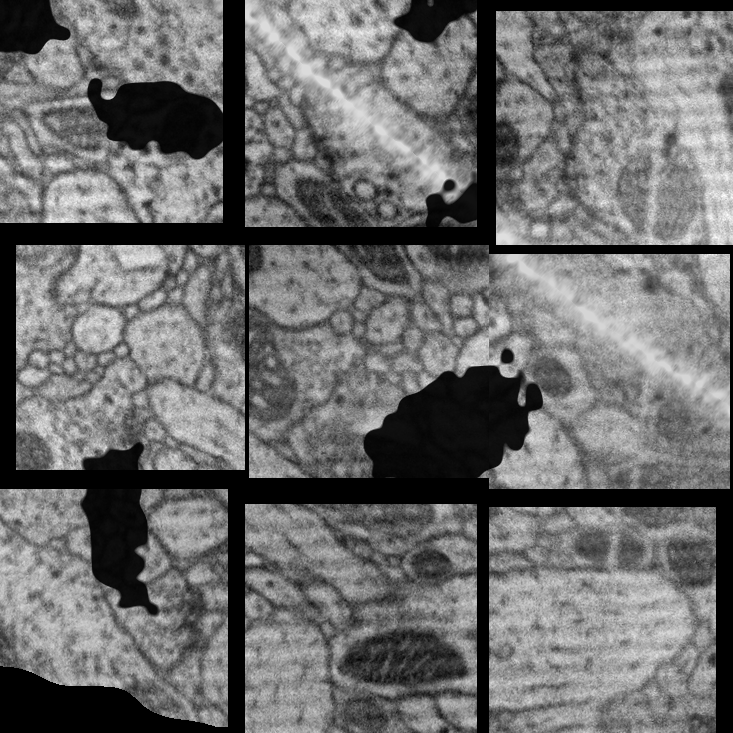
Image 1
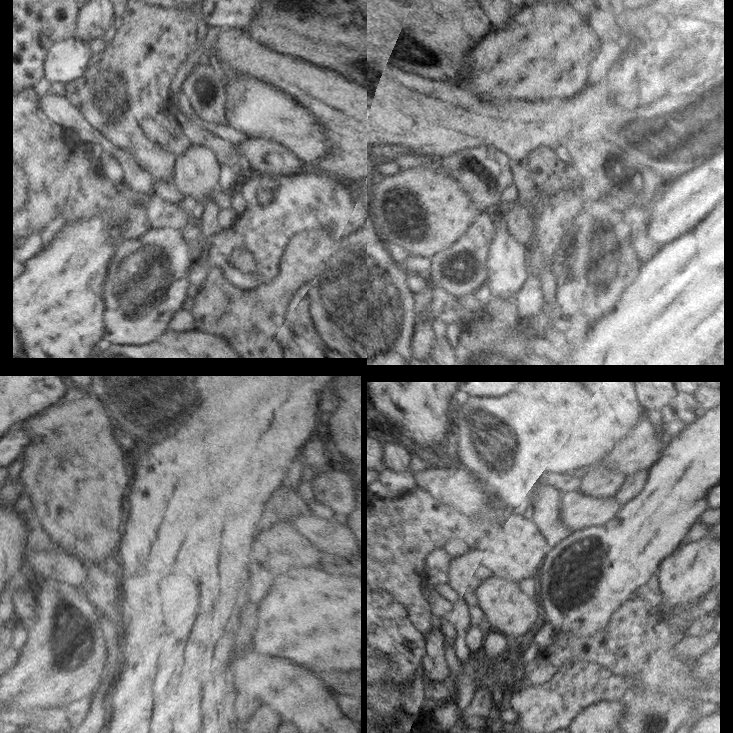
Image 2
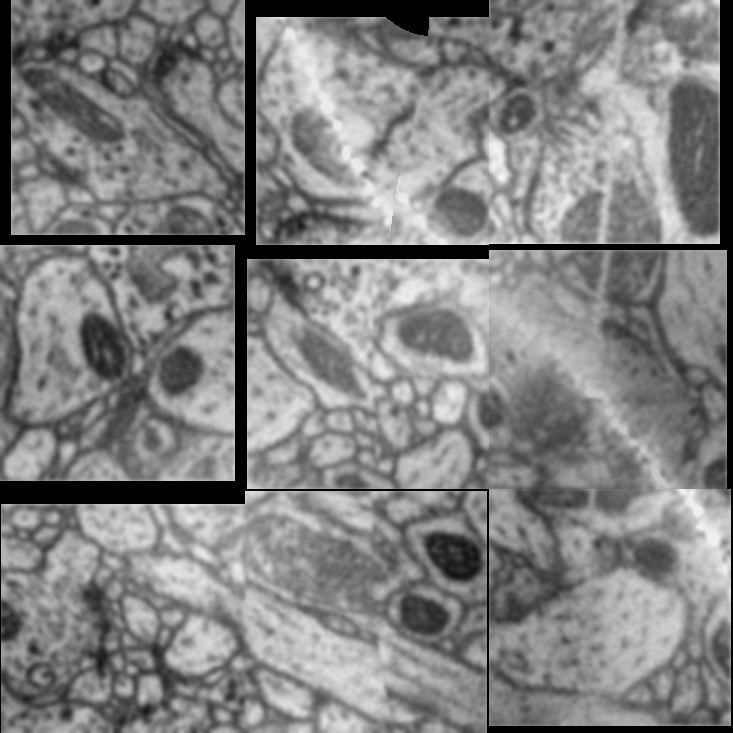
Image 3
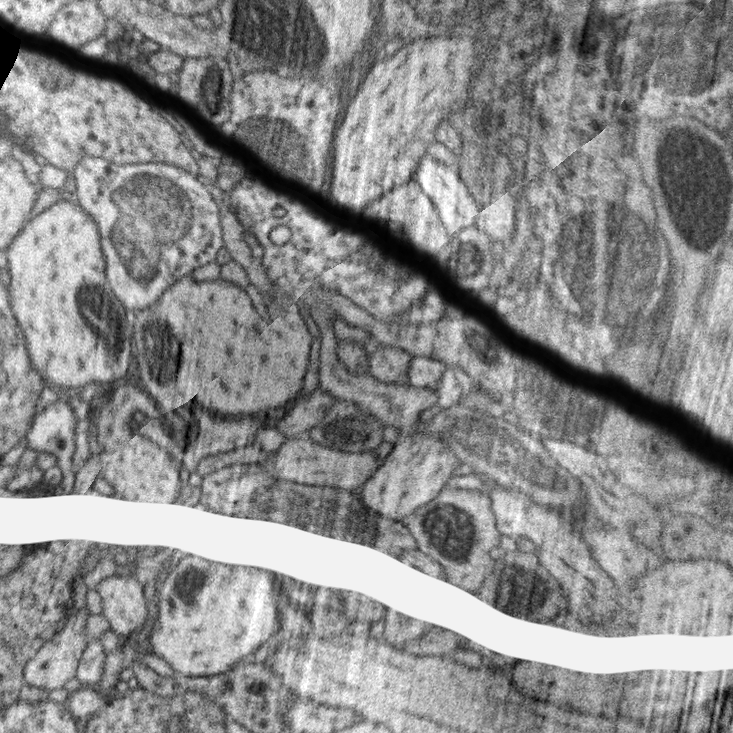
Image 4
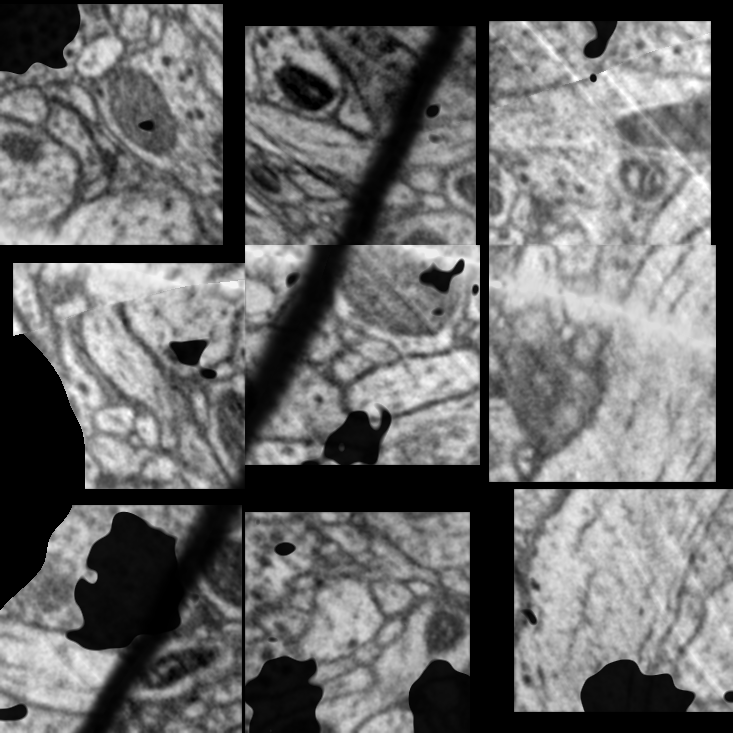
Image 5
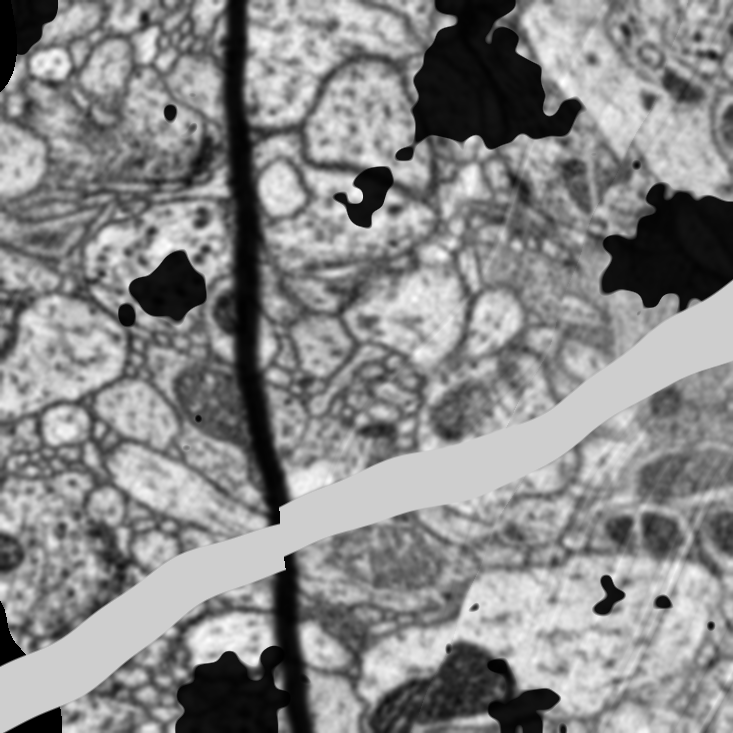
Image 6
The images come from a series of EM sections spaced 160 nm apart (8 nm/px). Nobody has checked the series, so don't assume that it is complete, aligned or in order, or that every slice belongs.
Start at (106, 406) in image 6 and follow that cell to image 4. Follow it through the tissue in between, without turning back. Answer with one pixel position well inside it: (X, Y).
(142, 473)

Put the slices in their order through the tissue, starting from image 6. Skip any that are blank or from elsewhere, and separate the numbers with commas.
6, 1, 3, 4, 2, 5

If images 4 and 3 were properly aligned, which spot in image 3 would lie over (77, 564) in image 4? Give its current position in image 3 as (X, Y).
(94, 585)

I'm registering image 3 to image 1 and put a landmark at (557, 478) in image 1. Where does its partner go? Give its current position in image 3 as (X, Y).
(522, 510)

